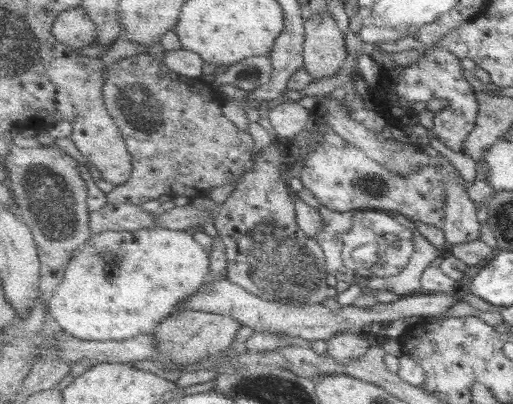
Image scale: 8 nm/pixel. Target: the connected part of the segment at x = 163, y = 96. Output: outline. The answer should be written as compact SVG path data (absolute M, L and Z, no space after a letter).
M146 54L144 56L136 55L130 58L123 58L108 67L108 75L106 76L105 88L103 91L107 102L107 108L111 111L116 123L119 124L120 129L123 131L124 137L127 140L128 147L130 148L132 155L135 156L136 168L131 181L118 185L114 192L108 194L110 203L132 203L141 205L150 202L150 200L160 200L164 194L171 195L172 198L187 196L192 200L198 197L206 197L209 196L210 191L217 186L226 186L226 184L230 184L230 182L240 180L238 177L243 177L246 173L246 169L253 169L255 164L254 145L256 142L254 142L252 134L241 130L232 122L232 120L230 120L230 118L228 118L228 116L226 116L224 113L225 100L223 99L223 95L216 90L215 84L207 78L198 77L194 79L183 74L178 74L166 65L164 61L152 58L151 54Z

